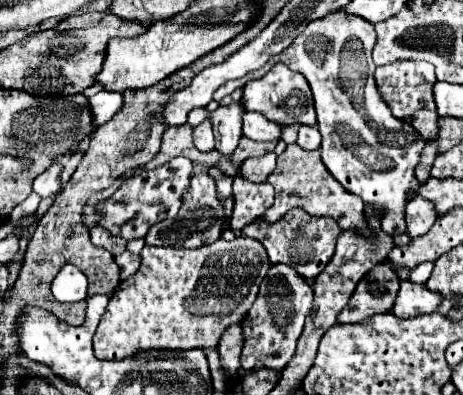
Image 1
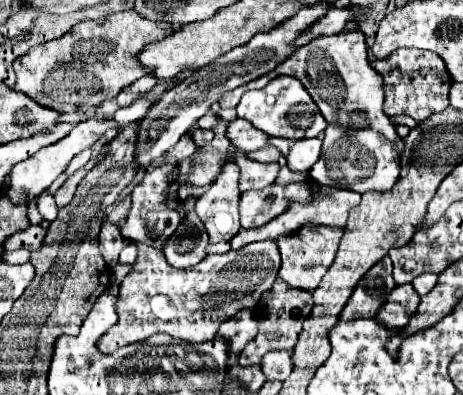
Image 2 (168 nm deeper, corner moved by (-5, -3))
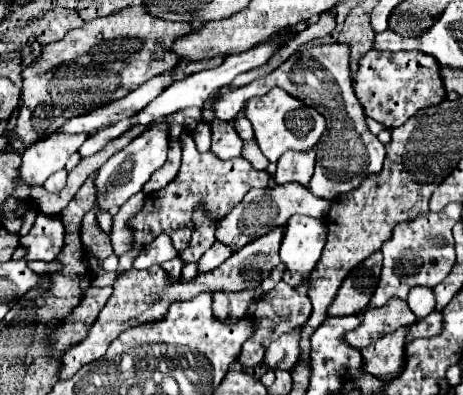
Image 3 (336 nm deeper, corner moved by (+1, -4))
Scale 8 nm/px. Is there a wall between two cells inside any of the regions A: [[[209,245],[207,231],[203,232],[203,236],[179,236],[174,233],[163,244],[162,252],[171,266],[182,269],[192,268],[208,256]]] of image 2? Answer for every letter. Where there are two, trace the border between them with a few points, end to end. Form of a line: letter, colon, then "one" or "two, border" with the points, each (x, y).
A: one

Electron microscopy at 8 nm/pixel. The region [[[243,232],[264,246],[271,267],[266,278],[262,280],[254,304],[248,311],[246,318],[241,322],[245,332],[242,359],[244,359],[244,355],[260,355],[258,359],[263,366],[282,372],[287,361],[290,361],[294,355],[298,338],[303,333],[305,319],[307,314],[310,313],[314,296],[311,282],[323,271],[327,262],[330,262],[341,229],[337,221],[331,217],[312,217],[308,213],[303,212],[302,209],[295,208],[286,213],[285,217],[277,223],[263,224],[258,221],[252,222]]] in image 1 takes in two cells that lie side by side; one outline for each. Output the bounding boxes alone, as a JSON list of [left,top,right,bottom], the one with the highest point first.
[[243,208,341,284],[241,264,313,372]]

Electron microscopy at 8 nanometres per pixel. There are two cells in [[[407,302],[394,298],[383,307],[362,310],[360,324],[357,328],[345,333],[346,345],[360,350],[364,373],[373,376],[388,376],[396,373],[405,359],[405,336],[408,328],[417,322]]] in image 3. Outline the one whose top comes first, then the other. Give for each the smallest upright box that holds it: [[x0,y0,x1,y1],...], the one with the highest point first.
[[343,298,417,349],[360,327,408,377]]

